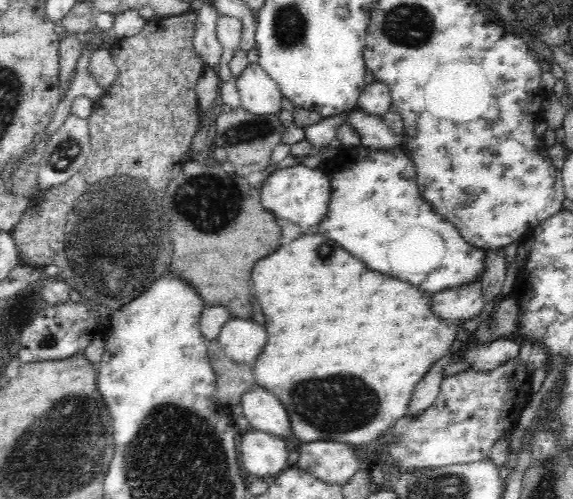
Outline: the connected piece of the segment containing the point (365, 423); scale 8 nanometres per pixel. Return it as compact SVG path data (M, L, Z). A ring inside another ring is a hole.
M315 232L313 236L301 236L289 244L283 244L275 254L259 260L253 270L253 288L255 288L255 298L263 306L261 310L267 318L267 334L269 334L267 345L254 364L257 366L254 380L283 402L289 415L291 433L299 442L303 442L302 445L319 440L349 442L349 444L355 445L371 442L375 436L379 438L389 426L405 414L415 385L430 372L431 366L441 360L443 356L454 355L456 347L459 346L457 335L461 325L441 319L431 312L433 296L431 292L423 292L421 287L415 288L415 285L411 286L411 283L397 280L393 276L383 276L379 272L371 272L369 268L363 266L361 260L351 256L347 250L343 250L343 247L335 244L333 240L329 240L326 236L319 236L318 232Z

